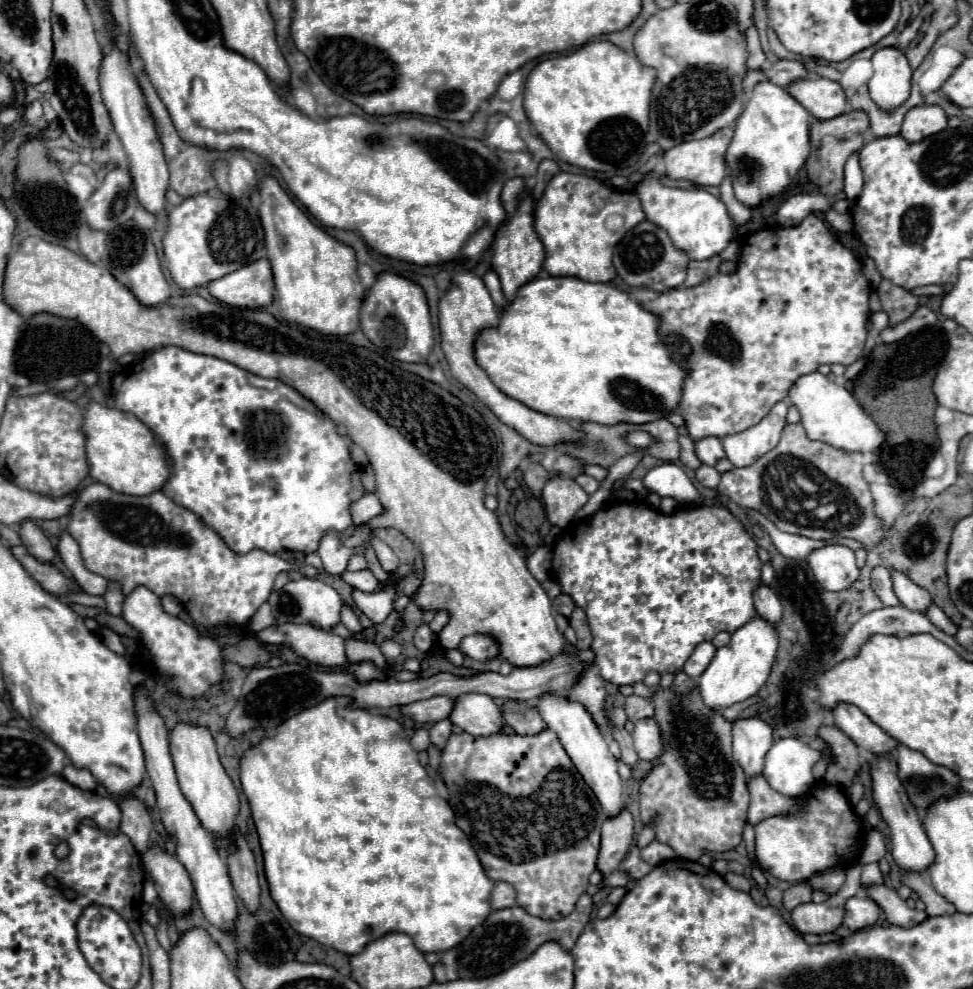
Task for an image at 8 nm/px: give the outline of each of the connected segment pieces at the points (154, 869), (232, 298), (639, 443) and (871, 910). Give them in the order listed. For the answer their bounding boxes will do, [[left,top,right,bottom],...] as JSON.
[[141,845,193,915],[207,259,275,307],[627,431,653,447],[843,895,881,931]]

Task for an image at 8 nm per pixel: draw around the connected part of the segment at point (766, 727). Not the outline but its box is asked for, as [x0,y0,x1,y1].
[733,717,771,781]

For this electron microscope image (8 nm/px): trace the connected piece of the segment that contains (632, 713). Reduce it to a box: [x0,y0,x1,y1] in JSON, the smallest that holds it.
[625,695,653,721]

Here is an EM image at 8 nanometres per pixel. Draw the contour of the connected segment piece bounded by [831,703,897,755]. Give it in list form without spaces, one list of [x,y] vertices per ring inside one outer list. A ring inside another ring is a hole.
[[[841,703],[831,709],[835,727],[839,727],[847,737],[853,739],[853,743],[861,749],[867,749],[875,755],[881,753],[893,753],[897,747],[897,741],[889,737],[879,725],[875,725],[861,709],[849,703]]]

